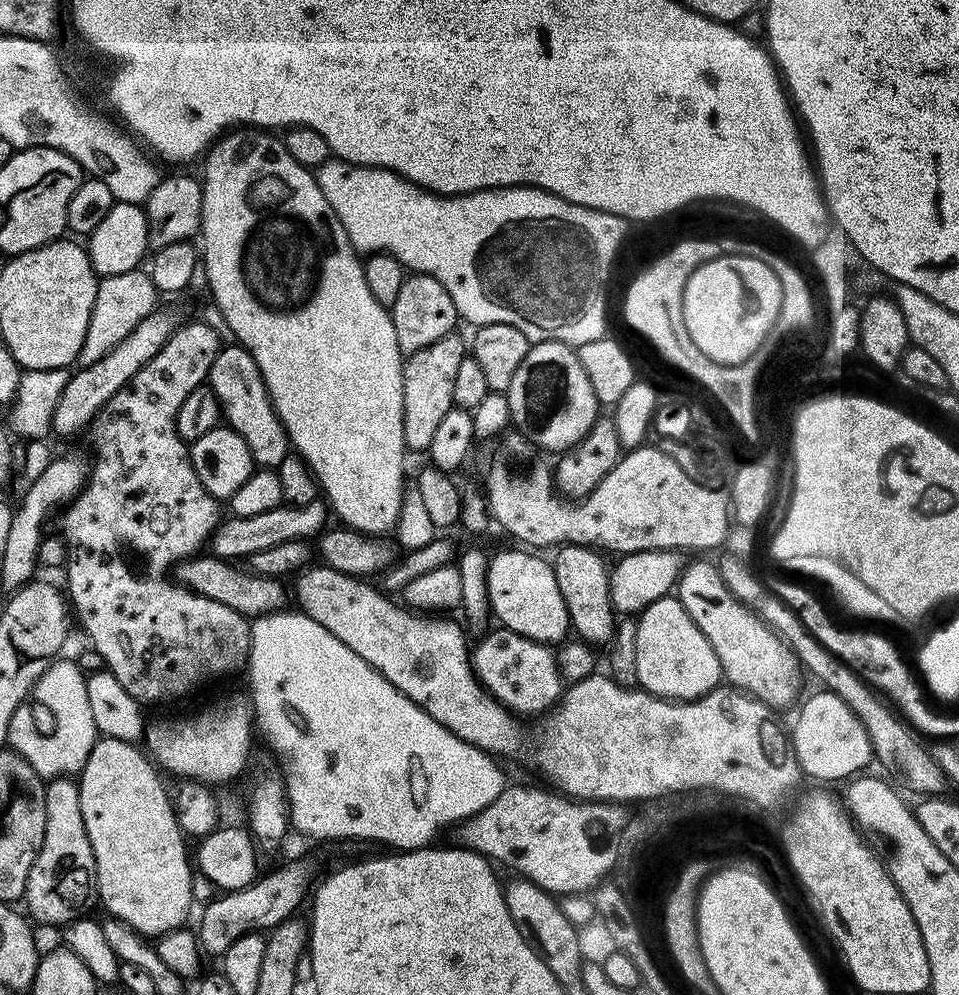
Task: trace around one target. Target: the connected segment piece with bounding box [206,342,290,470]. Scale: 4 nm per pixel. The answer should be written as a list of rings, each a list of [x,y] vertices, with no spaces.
[[[229,344],[229,348],[228,345],[221,347],[218,358],[214,358],[214,366],[208,371],[207,387],[214,390],[227,427],[233,428],[247,442],[253,461],[264,470],[279,469],[280,463],[290,454],[288,434],[268,397],[258,362],[254,362],[251,354],[239,344]]]

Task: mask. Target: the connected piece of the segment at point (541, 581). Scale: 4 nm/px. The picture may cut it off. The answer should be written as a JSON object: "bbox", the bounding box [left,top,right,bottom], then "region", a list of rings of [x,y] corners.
{"bbox":[486,546,570,646],"region":[[[520,546],[512,547],[516,548],[492,552],[488,562],[486,586],[491,615],[497,616],[499,623],[512,632],[549,646],[559,645],[569,635],[570,623],[566,602],[555,582],[553,565],[540,557],[543,555],[533,554]]]}

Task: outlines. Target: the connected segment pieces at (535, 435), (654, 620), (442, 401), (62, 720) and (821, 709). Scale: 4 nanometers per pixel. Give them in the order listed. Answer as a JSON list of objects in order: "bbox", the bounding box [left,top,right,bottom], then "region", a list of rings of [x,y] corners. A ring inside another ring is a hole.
[{"bbox":[506,340,598,454],"region":[[[542,340],[528,349],[506,393],[511,423],[545,453],[563,454],[573,448],[598,418],[594,386],[582,366],[577,349],[557,340]]]},{"bbox":[637,595,721,702],"region":[[[675,595],[655,600],[639,613],[637,622],[637,678],[639,687],[673,702],[696,700],[721,683],[720,663],[706,642],[706,634],[686,614]]]},{"bbox":[404,334,466,453],"region":[[[459,334],[438,338],[426,350],[411,353],[404,361],[404,446],[405,449],[423,453],[434,439],[434,433],[446,418],[446,410],[454,405],[454,378],[458,374],[458,365],[466,355],[466,340]]]},{"bbox":[34,658,98,766],"region":[[[60,658],[49,663],[42,678],[38,678],[34,689],[34,700],[35,703],[46,706],[50,714],[54,714],[56,731],[49,734],[52,737],[52,745],[49,748],[57,748],[60,751],[61,766],[76,766],[85,759],[96,744],[98,731],[91,714],[90,701],[87,698],[85,673],[76,672],[75,666],[64,659]]]},{"bbox":[790,690,873,780],"region":[[[816,690],[802,706],[794,726],[790,728],[792,752],[805,777],[816,780],[849,779],[873,761],[872,743],[862,722],[842,698],[827,690]]]}]

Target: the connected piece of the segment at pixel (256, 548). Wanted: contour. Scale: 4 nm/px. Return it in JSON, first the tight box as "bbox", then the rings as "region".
{"bbox":[210,498,330,562],"region":[[[318,498],[306,506],[281,506],[274,510],[266,510],[262,514],[250,514],[249,516],[229,515],[221,519],[216,531],[212,533],[210,552],[222,560],[240,562],[254,554],[259,554],[271,547],[280,546],[291,540],[304,540],[308,536],[315,537],[325,531],[330,520],[330,509],[323,499]]]}

